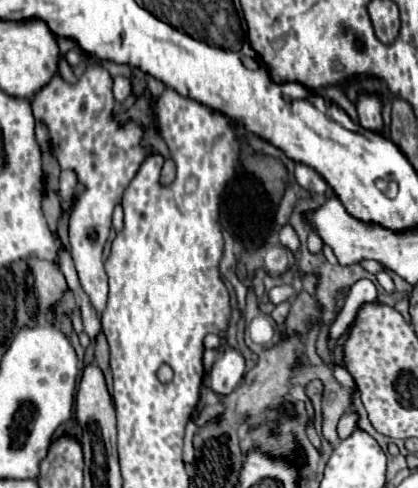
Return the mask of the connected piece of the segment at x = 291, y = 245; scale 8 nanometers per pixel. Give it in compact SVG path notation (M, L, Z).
M283 225L283 227L281 227L281 231L279 231L279 241L281 241L281 245L285 245L285 247L291 249L291 251L297 251L297 249L299 249L299 237L297 237L297 233L293 231L291 225Z

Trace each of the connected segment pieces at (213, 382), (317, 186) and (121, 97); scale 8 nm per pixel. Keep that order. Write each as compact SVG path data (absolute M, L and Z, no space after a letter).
M227 347L227 351L217 355L213 369L209 373L209 385L215 395L229 395L237 389L245 375L245 361L239 351Z
M297 163L295 167L295 179L301 187L305 187L307 191L311 193L325 193L329 189L327 181L309 165L303 165L303 163Z
M115 77L113 79L113 95L115 95L115 101L123 103L131 95L131 81L125 77Z

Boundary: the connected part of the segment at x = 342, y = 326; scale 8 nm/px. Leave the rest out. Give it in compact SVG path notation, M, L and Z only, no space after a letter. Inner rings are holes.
M359 279L359 281L351 287L351 291L347 293L345 303L343 303L343 307L341 307L341 311L339 311L333 327L331 327L331 341L329 341L331 347L335 345L335 339L337 339L339 335L343 335L345 329L353 323L355 315L359 313L359 309L361 309L365 303L373 303L375 299L377 299L377 289L375 289L373 281L369 281L369 279Z

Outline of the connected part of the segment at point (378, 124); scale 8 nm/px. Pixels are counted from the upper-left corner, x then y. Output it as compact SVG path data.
M361 95L357 101L357 113L359 113L359 125L381 133L383 131L383 119L381 119L381 99L375 95Z

